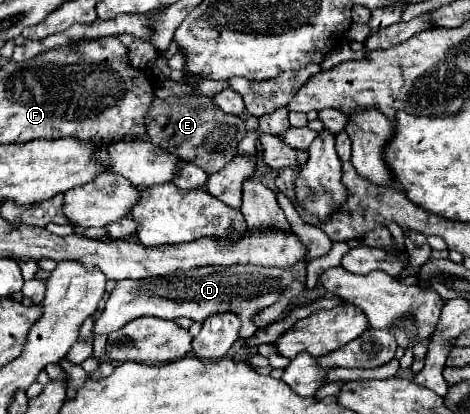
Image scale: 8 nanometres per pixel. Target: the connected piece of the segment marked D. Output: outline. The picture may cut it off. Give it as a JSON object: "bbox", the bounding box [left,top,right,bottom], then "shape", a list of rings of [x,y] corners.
{"bbox":[68,260,306,364],"shape":[[[306,260],[296,262],[292,268],[276,268],[276,266],[254,266],[254,264],[234,264],[234,266],[200,266],[192,270],[176,270],[170,276],[158,278],[144,278],[144,280],[118,280],[116,288],[112,290],[114,298],[106,302],[104,312],[94,322],[92,334],[88,340],[78,340],[68,350],[68,360],[72,364],[82,364],[86,358],[92,356],[92,338],[98,334],[112,334],[120,330],[134,318],[140,316],[158,316],[158,318],[180,318],[188,316],[192,320],[206,320],[212,314],[220,312],[234,312],[241,320],[238,340],[252,337],[258,329],[252,322],[252,316],[258,314],[262,308],[272,306],[278,302],[288,286],[296,280],[306,284]]]}

